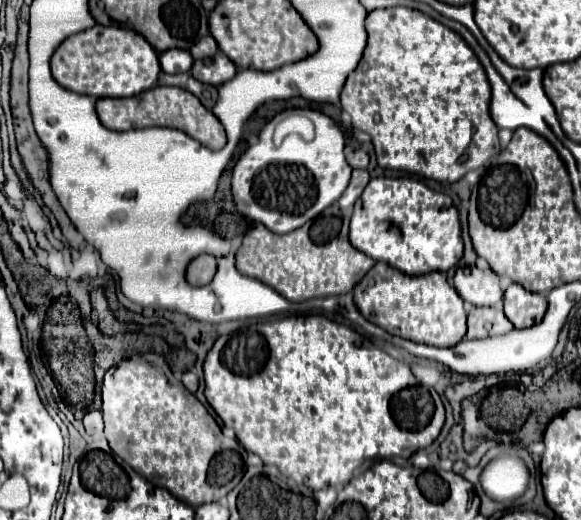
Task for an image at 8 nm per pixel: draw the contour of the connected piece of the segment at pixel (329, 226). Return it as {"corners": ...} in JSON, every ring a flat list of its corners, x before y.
{"corners":[[340,211,322,213,316,219,316,239,312,239,310,233,312,225,314,223,306,223,304,227,286,235,276,235,260,223,252,225,236,253,236,269,246,277,254,277,270,285,288,301,348,293,358,283,358,279,366,275,374,261,350,245,348,221]]}

